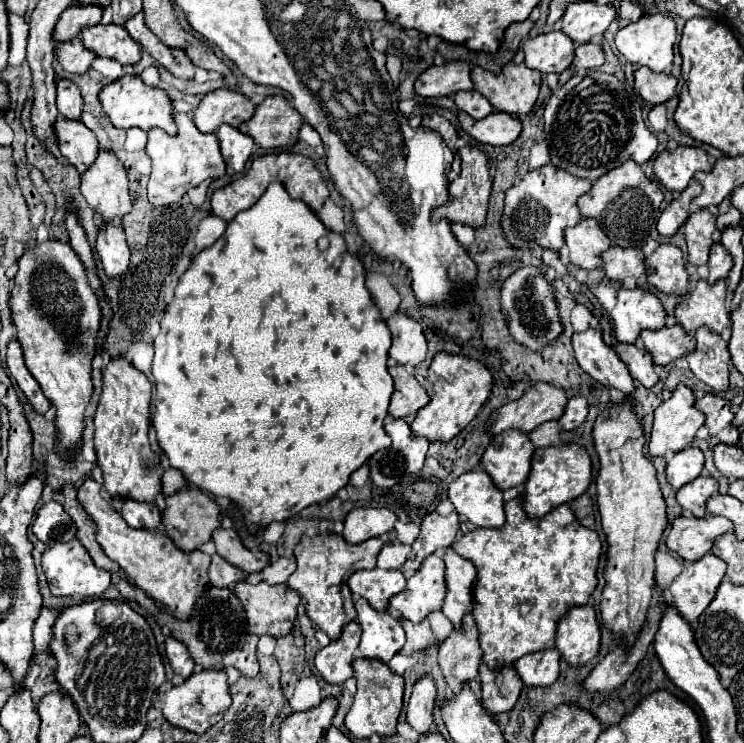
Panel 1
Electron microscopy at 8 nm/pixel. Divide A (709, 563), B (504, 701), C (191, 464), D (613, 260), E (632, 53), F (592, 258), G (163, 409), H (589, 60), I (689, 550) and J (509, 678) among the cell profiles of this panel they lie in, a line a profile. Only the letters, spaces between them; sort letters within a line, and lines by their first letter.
A
B J
C G
D
E
F
H
I

